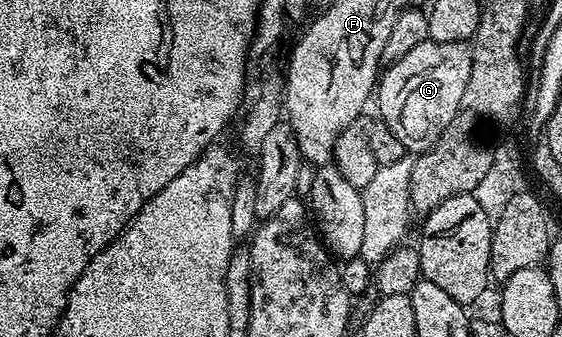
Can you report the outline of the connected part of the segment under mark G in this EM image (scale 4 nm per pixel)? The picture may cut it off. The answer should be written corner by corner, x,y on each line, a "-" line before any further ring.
431,40
410,48
397,62
391,63
379,75
378,85
374,91
374,102
380,105
379,121
385,122
402,140
405,151
413,155
429,150
442,136
442,132
454,120
458,108
462,104
462,95
466,92
466,84
470,81
472,67
472,47
468,42
433,42

